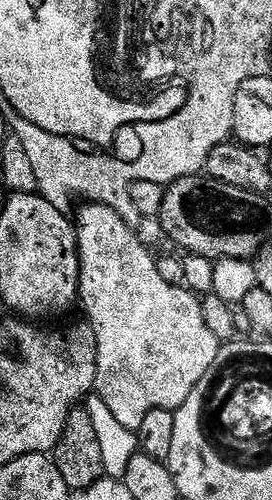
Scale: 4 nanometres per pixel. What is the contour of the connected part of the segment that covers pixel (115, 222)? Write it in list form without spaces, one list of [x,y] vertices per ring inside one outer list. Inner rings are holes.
[[[85,202],[80,212],[77,210],[74,215],[76,224],[76,240],[78,241],[78,253],[80,254],[80,293],[78,296],[79,306],[84,306],[86,321],[94,329],[94,337],[96,338],[96,385],[95,394],[100,395],[101,399],[106,401],[107,408],[114,413],[119,424],[124,425],[126,429],[135,431],[142,425],[146,413],[150,413],[150,409],[166,409],[167,411],[175,411],[181,407],[186,401],[186,397],[190,397],[190,393],[194,393],[194,389],[198,385],[198,381],[206,375],[206,371],[210,369],[210,365],[214,363],[214,359],[218,357],[218,353],[222,346],[222,341],[218,337],[214,337],[214,333],[210,333],[206,321],[202,317],[202,302],[197,296],[185,286],[176,286],[161,278],[156,268],[155,254],[148,252],[148,247],[139,239],[137,232],[122,219],[112,208],[108,208],[104,204]]]

